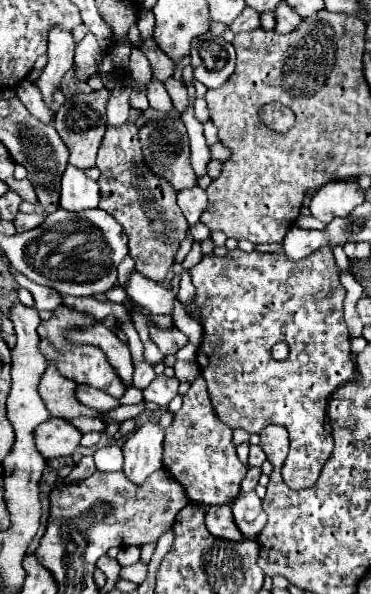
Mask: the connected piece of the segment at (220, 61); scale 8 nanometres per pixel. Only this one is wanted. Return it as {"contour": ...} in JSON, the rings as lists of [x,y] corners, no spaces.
{"contour":[[[211,33],[193,39],[189,57],[191,67],[195,69],[195,79],[207,89],[221,87],[235,71],[235,47]]]}

